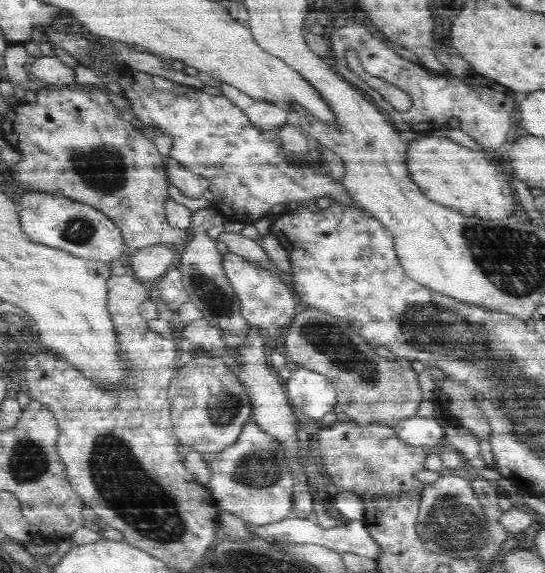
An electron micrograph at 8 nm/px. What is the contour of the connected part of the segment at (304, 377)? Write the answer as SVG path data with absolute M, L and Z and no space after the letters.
M298 366L285 381L289 402L304 417L322 418L338 404L336 384L322 374Z

